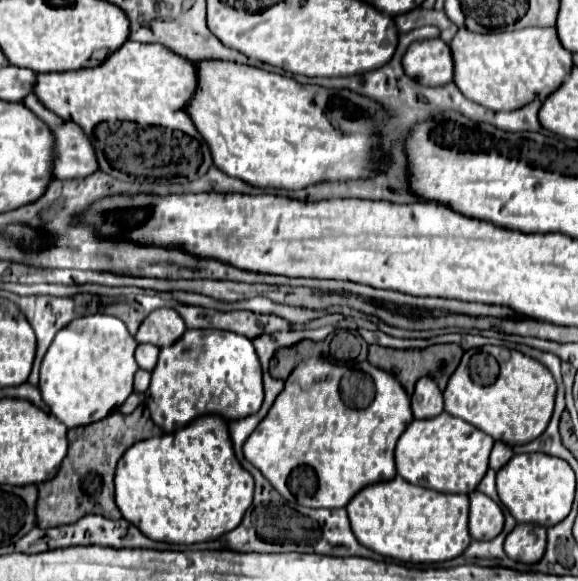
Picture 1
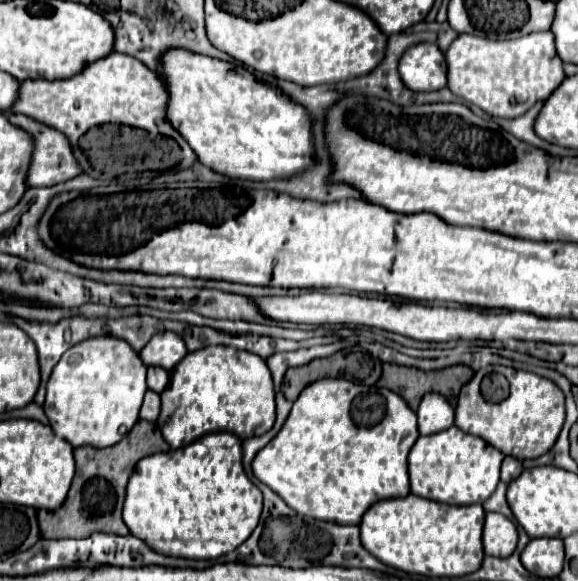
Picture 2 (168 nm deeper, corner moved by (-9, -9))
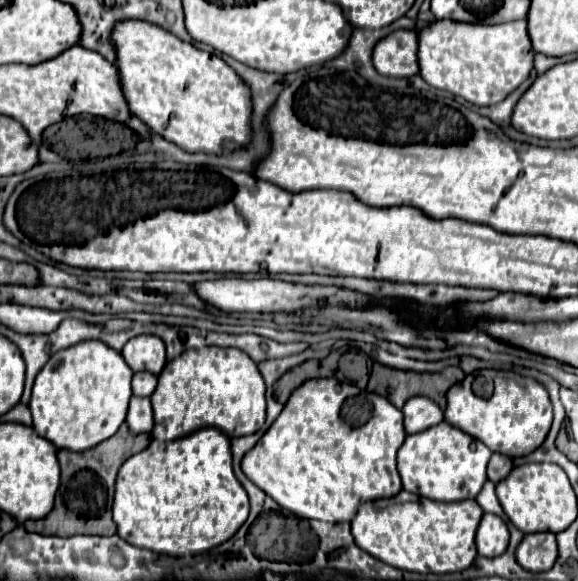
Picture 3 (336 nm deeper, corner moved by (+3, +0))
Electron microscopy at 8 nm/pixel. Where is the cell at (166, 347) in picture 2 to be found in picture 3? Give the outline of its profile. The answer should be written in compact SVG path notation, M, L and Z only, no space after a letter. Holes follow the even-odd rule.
M140 334L128 340L128 344L122 348L122 356L128 366L134 368L134 372L148 370L152 374L160 374L166 364L166 344L158 336Z

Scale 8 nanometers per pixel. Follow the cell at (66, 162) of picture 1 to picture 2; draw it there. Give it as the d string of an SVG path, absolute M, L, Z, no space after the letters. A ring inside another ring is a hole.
M8 115L8 121L20 129L24 129L28 135L32 135L34 139L34 151L32 151L32 161L30 161L30 167L28 167L28 185L30 187L48 187L48 185L56 185L56 183L62 183L62 181L68 181L72 177L76 177L78 173L82 173L82 169L78 167L74 155L72 155L72 149L68 145L68 139L58 133L56 129L48 127L48 125L40 125L38 121L32 121L24 115Z

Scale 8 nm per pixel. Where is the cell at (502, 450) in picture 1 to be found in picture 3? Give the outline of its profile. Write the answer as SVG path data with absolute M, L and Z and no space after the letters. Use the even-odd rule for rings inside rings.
M494 452L488 462L488 478L492 482L498 482L500 478L506 478L510 474L510 470L512 470L512 458Z

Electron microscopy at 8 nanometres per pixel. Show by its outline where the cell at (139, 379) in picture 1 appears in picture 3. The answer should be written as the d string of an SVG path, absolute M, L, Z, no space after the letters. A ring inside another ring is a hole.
M132 396L130 398L130 408L128 408L128 418L126 418L130 430L134 434L140 432L150 432L154 422L152 422L152 406L150 406L150 398L140 398L140 396Z

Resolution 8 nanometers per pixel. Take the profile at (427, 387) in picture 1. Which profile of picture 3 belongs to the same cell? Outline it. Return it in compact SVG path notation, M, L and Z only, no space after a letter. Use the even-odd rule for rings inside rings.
M412 396L410 400L406 400L402 412L404 412L404 428L408 434L416 434L430 426L436 426L444 418L440 406L424 396Z

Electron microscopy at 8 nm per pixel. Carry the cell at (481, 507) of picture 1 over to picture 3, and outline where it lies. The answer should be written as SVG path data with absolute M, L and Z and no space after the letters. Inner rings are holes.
M484 514L480 526L476 530L476 546L478 554L492 558L500 556L508 548L508 526L496 514Z

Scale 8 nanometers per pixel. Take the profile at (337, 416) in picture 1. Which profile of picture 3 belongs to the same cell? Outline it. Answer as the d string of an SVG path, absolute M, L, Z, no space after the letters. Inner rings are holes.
M314 378L314 380L306 380L304 384L300 384L290 394L284 410L274 420L274 424L256 442L256 446L246 452L246 456L242 460L242 472L248 476L248 480L252 480L258 488L262 488L268 496L272 496L282 508L288 508L290 512L296 512L296 516L316 518L316 520L324 520L324 522L350 522L364 502L376 500L376 498L390 498L390 496L394 496L402 490L400 476L398 476L398 470L396 470L396 452L402 446L404 438L406 438L406 430L404 430L404 424L402 424L402 412L396 406L392 406L392 402L388 398L384 398L380 394L374 394L374 392L366 392L366 390L356 394L356 386L352 386L348 382L338 382L336 378Z

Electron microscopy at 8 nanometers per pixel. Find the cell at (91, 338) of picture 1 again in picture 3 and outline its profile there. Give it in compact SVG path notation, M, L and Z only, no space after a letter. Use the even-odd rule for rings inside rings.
M84 340L80 344L74 344L70 348L64 348L50 356L48 364L40 370L36 376L34 388L32 388L32 400L30 400L30 410L32 410L32 426L34 430L42 436L48 438L50 442L56 444L56 448L68 448L74 452L88 450L102 440L110 438L116 434L120 424L126 420L126 410L128 410L128 400L132 396L132 368L126 364L120 352L110 348L108 344L100 344L100 340Z

